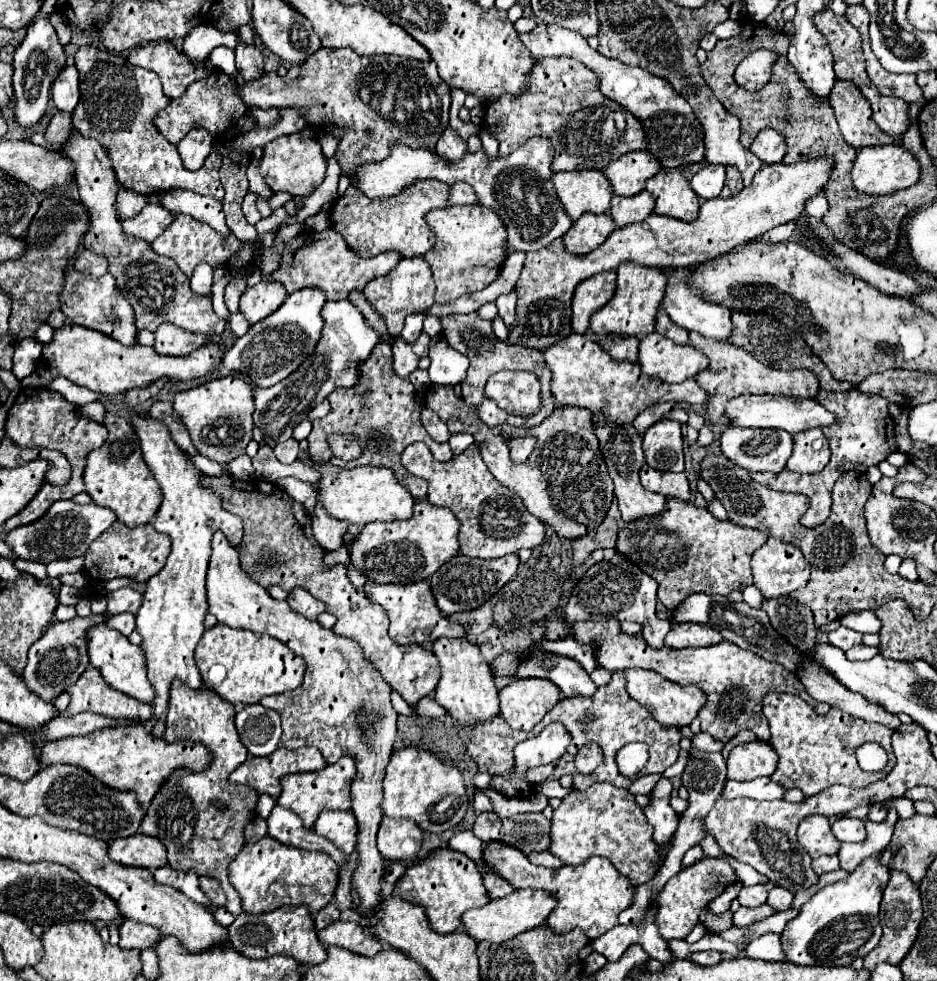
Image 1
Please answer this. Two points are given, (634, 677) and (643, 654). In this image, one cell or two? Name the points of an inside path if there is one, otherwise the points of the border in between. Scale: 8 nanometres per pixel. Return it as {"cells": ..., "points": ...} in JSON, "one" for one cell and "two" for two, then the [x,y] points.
{"cells":"two","points":[[624,671],[630,669],[652,670],[663,676],[663,678],[675,682],[675,684],[698,686],[706,694],[706,704],[699,712],[698,717]]}

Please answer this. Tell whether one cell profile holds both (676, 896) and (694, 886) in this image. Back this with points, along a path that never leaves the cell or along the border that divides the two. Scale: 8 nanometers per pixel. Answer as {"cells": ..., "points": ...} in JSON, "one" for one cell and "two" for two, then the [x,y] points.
{"cells":"one","points":[[684,887]]}

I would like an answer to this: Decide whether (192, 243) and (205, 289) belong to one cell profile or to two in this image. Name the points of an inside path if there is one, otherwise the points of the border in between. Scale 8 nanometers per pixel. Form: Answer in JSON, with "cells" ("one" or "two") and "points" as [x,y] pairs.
{"cells":"two","points":[[190,279],[193,275],[193,272],[195,271],[195,268],[199,264],[209,264],[209,266],[212,266],[214,269]]}

